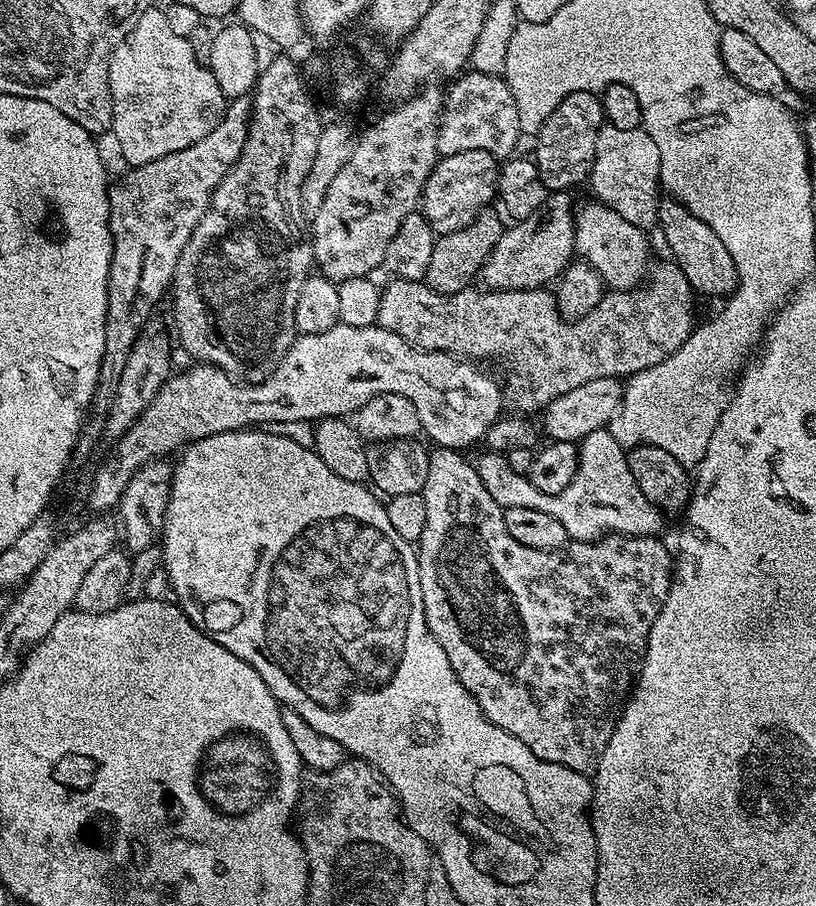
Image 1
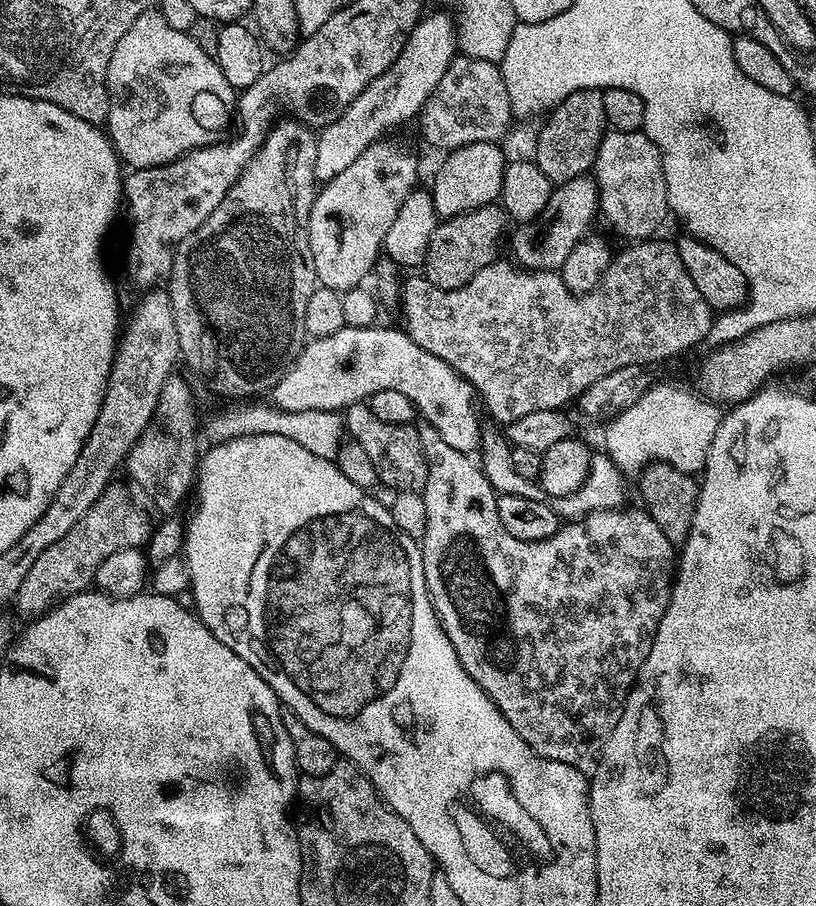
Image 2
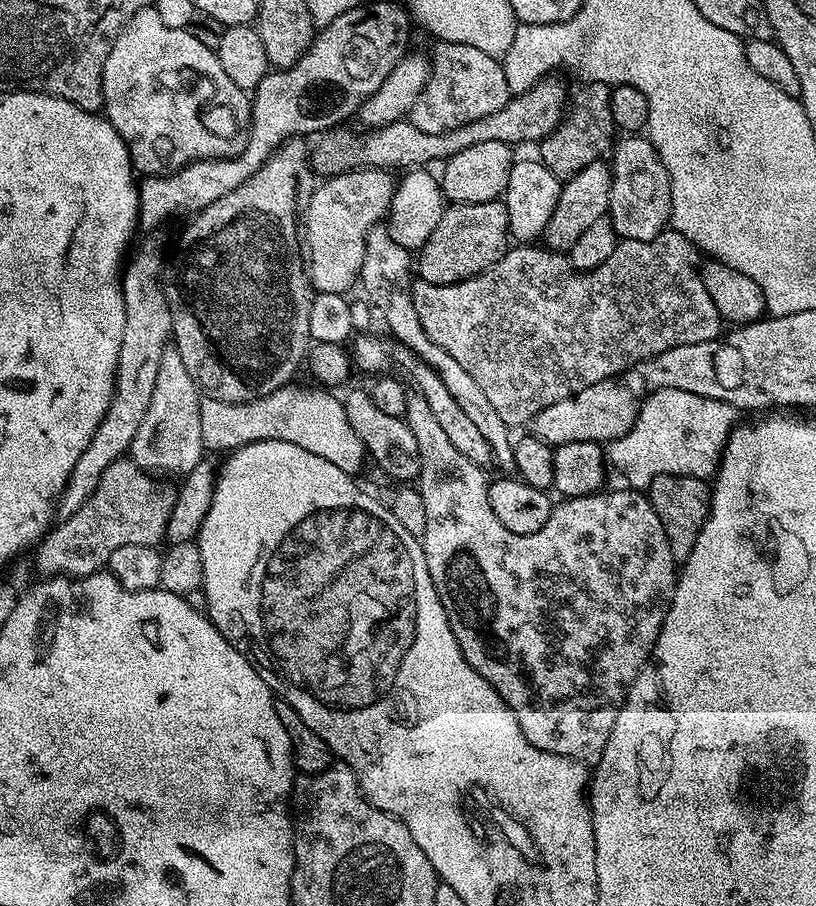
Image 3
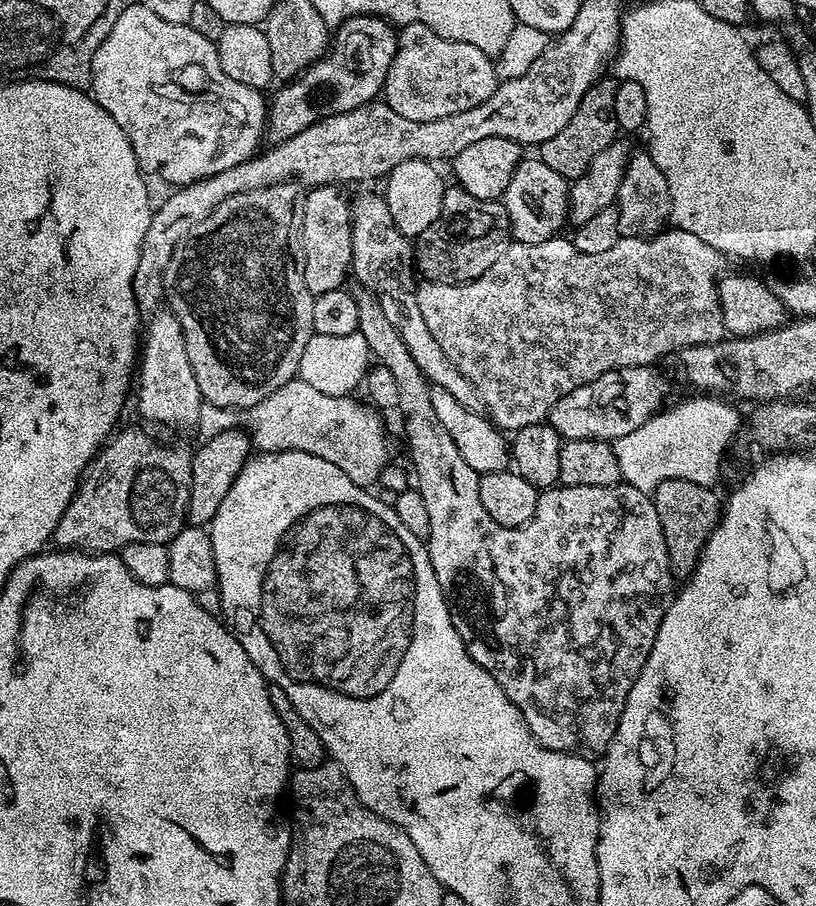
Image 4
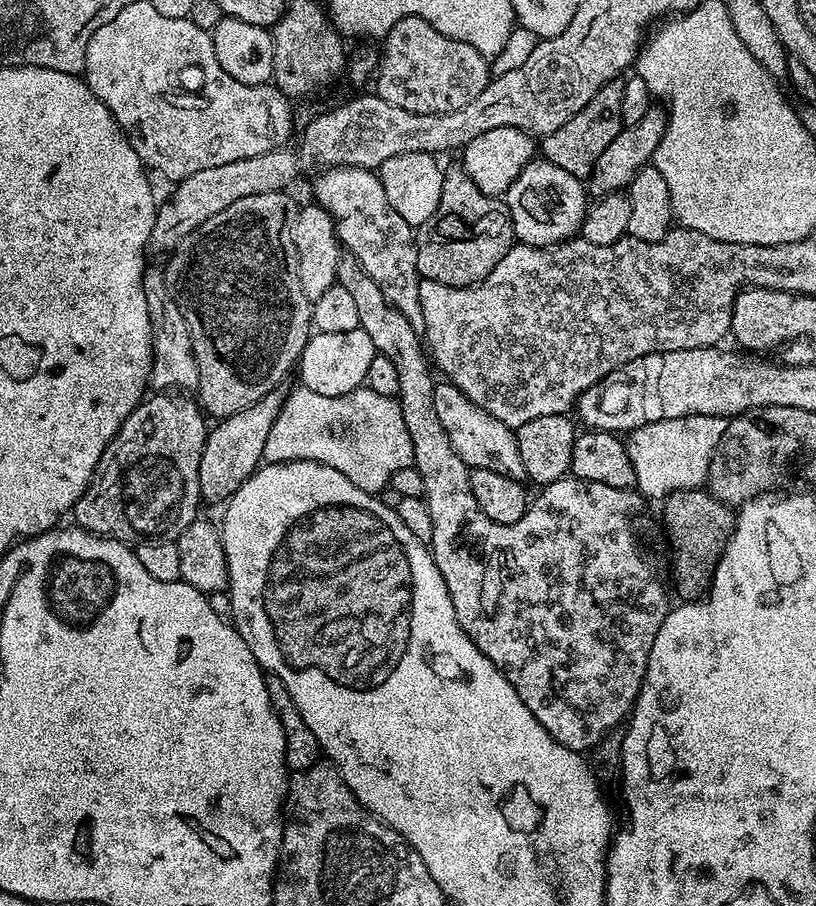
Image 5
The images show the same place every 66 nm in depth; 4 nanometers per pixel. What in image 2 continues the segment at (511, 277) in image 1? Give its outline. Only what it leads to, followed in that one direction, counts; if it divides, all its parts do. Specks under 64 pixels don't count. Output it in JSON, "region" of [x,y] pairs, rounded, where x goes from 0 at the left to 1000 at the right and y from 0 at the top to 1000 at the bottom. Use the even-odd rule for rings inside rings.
{"region":[[[717,192],[683,204],[662,238],[631,256],[627,263],[629,288],[652,299],[685,299],[703,272],[724,255],[723,249],[732,243],[734,233],[735,212],[724,193]]]}

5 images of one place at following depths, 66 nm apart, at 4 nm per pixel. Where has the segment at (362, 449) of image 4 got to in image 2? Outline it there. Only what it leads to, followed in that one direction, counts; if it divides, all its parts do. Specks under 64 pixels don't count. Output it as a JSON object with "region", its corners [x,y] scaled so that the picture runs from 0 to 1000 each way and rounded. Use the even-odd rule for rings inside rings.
{"region":[[[311,444],[309,448],[294,448],[292,450],[287,450],[284,453],[279,453],[277,455],[272,455],[265,458],[252,470],[252,477],[256,481],[256,487],[261,489],[275,489],[279,486],[290,486],[292,482],[301,482],[301,481],[315,481],[316,479],[342,479],[348,483],[355,483],[357,487],[364,488],[365,491],[371,492],[375,497],[379,497],[382,501],[388,501],[390,504],[400,504],[402,507],[411,507],[417,496],[417,492],[422,486],[422,467],[420,462],[411,455],[402,455],[402,454],[346,454],[343,450],[339,450],[335,447],[327,446],[314,446],[319,444]]]}

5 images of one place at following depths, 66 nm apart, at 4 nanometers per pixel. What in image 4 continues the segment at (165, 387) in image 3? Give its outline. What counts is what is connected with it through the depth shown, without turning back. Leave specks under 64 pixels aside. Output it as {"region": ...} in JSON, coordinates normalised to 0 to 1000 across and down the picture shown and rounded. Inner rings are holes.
{"region":[[[195,340],[183,350],[179,373],[174,375],[167,432],[173,459],[208,475],[239,474],[249,446],[241,417],[229,394],[227,370],[217,349],[206,340]]]}

